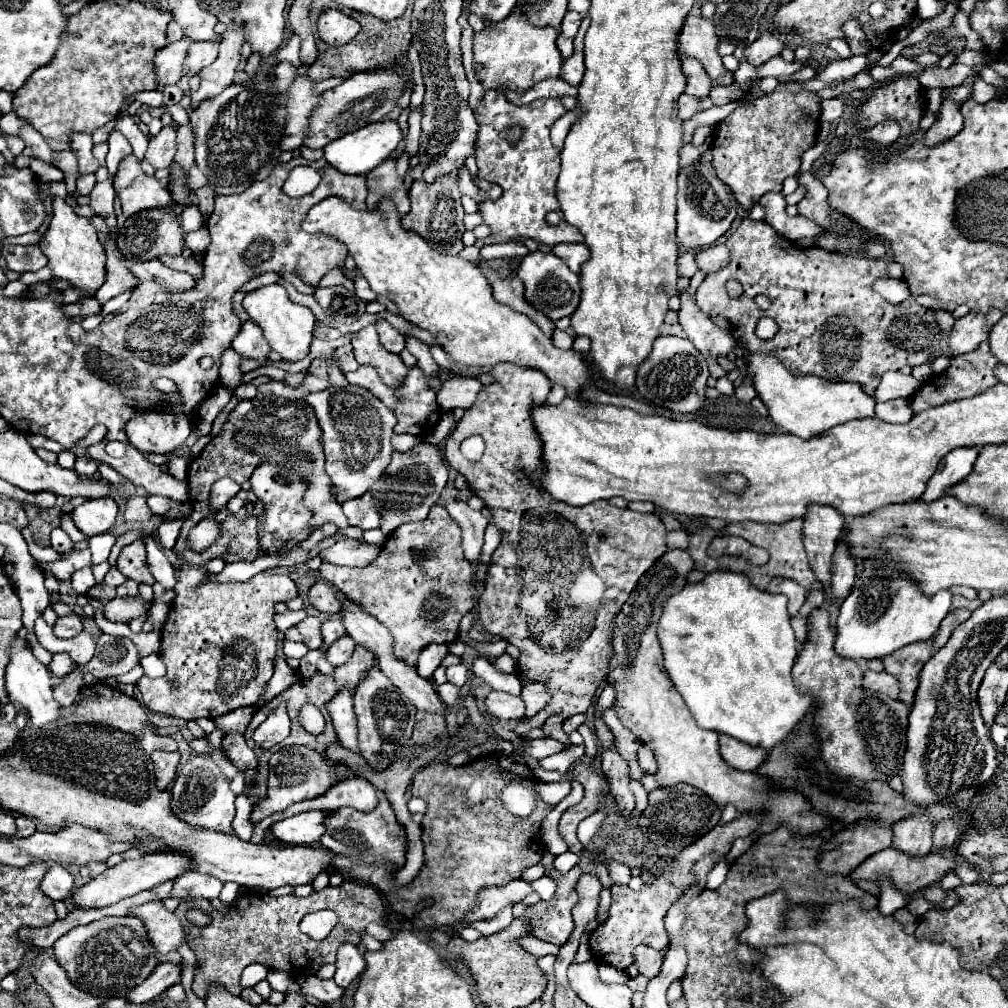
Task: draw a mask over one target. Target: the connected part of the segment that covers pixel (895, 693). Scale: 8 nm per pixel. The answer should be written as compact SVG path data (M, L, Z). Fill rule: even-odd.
M866 670L864 672L862 686L866 690L878 692L878 694L886 694L890 698L898 698L900 696L900 684L898 684L896 676L888 674L888 672L872 672L872 670Z

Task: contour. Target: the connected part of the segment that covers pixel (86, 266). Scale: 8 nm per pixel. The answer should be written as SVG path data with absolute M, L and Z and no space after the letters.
M54 196L52 200L52 222L48 226L48 232L40 240L40 248L48 256L52 274L56 278L70 280L74 288L86 290L88 296L94 296L96 290L104 284L106 252L98 242L96 228L92 226L90 218L78 216L60 196Z

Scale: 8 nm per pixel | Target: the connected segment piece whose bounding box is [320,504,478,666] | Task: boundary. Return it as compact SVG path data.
M432 506L426 520L420 522L406 522L398 526L390 536L388 542L382 546L380 556L364 566L364 568L346 568L346 566L332 566L322 564L320 576L330 584L338 586L348 598L356 600L368 614L376 616L394 636L394 654L408 662L408 666L416 664L418 652L426 644L450 644L458 638L458 624L464 614L468 614L476 602L476 584L474 584L474 566L462 554L462 528L450 518L446 508Z

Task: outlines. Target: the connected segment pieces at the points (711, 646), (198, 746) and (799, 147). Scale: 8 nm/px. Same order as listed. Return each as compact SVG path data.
M712 572L698 584L686 584L680 594L666 602L658 622L658 638L664 650L664 668L700 728L728 734L770 752L790 736L814 704L814 696L800 694L790 674L796 638L786 612L786 598L758 590L742 574Z
M196 738L194 742L190 742L190 748L192 748L194 754L212 754L212 752L222 752L224 754L222 748L212 748L208 738Z
M788 82L788 84L780 84L770 96L742 102L724 122L716 124L714 142L712 142L712 166L718 178L732 188L736 200L746 210L750 210L750 206L758 202L760 196L766 194L768 190L780 192L784 178L798 174L802 152L806 152L816 144L818 120L822 110L820 104L822 98L816 92L806 90L804 82Z

